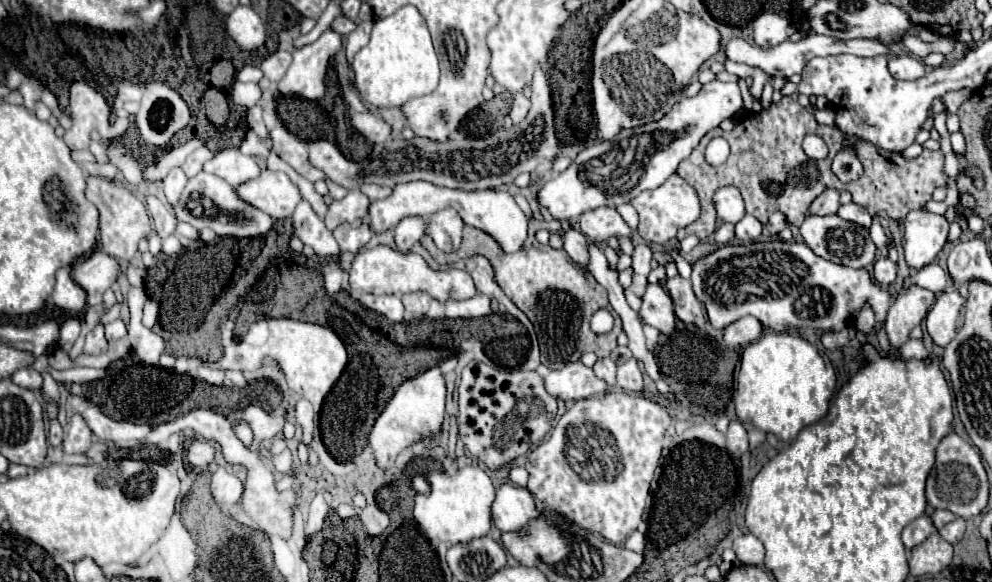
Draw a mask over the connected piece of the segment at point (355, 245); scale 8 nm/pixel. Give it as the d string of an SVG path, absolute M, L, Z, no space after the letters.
M363 220L359 228L351 228L351 224L339 224L333 230L333 236L339 242L343 252L357 252L365 244L369 244L369 240L373 238L373 232L369 228L369 222Z

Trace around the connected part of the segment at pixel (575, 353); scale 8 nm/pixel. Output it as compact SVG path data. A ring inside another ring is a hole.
M529 220L529 236L517 254L501 252L501 246L493 236L487 232L481 232L479 228L465 226L463 232L463 244L457 252L443 254L435 246L431 246L431 256L439 264L453 264L459 260L459 256L469 254L481 254L489 258L489 262L495 268L495 280L503 288L503 292L529 316L537 330L539 346L541 346L541 362L557 370L567 362L575 362L581 358L583 352L595 352L597 356L609 356L611 350L617 346L617 336L621 332L621 326L615 326L611 334L593 334L589 328L589 320L597 308L611 308L607 290L597 284L597 280L579 264L573 264L569 260L565 250L553 250L551 246L543 246L535 240L535 232L539 228L539 220Z

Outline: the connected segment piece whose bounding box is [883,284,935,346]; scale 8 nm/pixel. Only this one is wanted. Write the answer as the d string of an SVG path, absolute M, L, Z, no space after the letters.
M917 284L909 286L895 298L883 324L893 346L901 346L903 342L907 342L909 332L921 324L933 302L935 294Z

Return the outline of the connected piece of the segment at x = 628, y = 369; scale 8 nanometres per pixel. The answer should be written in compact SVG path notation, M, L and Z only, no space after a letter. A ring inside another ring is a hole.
M631 358L631 360L627 360L625 364L619 366L617 384L625 392L641 392L643 390L643 374L641 374L639 364L637 364L635 358Z

